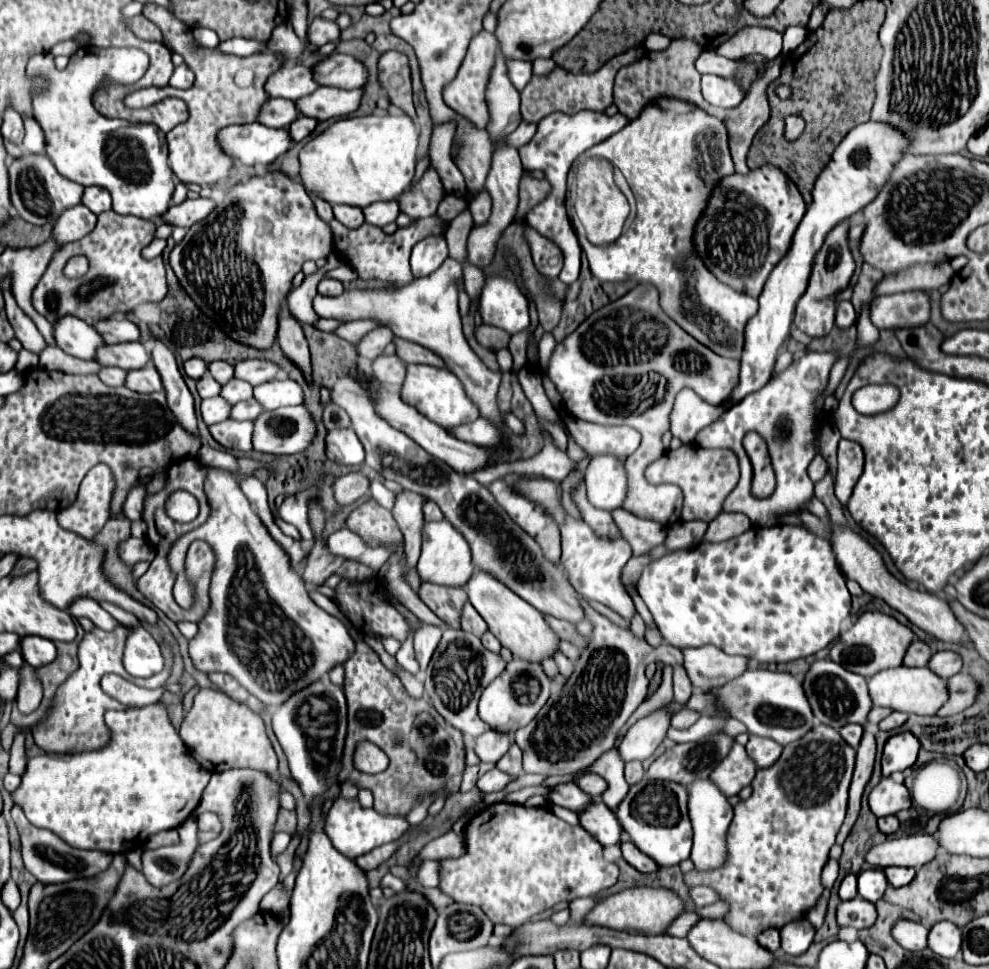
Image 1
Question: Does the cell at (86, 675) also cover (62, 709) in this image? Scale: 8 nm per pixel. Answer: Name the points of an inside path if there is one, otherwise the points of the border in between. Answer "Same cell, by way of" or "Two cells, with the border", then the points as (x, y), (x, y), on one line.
Same cell, by way of (71, 691)

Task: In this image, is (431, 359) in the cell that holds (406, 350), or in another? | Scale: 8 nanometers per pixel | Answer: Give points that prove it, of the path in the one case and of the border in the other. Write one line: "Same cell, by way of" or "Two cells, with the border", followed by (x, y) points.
Same cell, by way of (418, 356)

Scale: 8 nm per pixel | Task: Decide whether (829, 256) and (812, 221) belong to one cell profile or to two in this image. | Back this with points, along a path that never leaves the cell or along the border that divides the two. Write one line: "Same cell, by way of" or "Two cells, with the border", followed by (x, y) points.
Two cells, with the border (793, 327), (797, 302), (799, 302), (807, 289), (815, 258), (823, 247), (827, 234), (836, 225), (849, 220)

